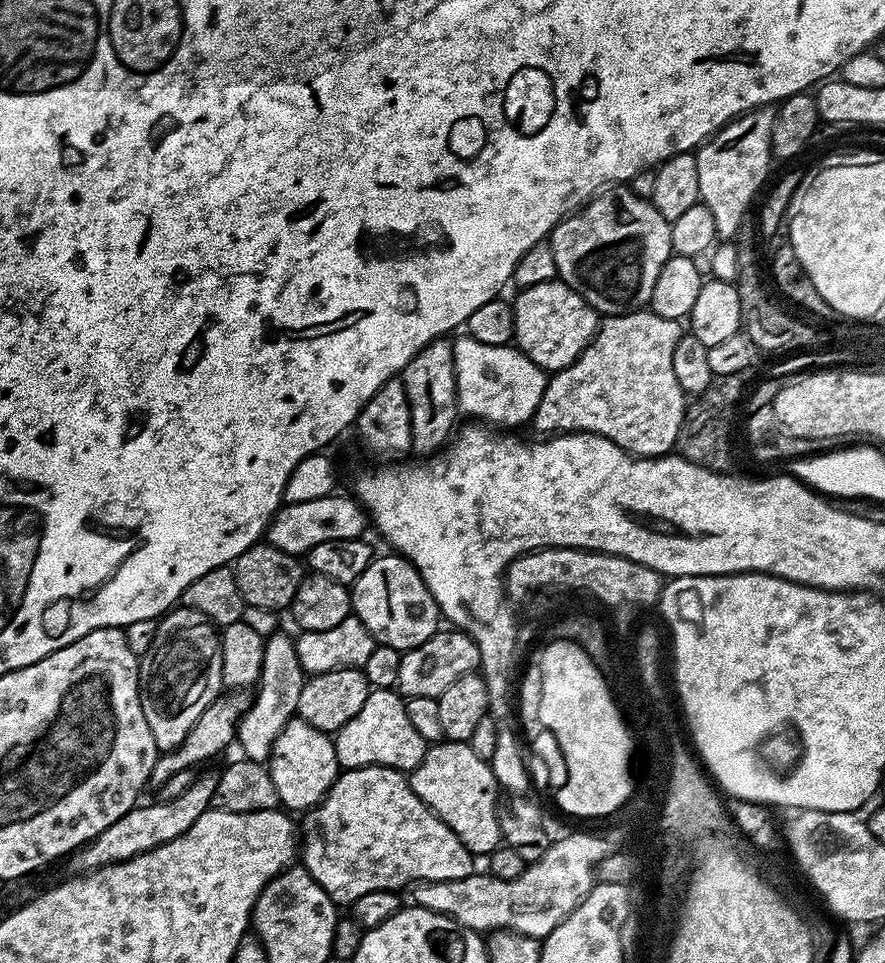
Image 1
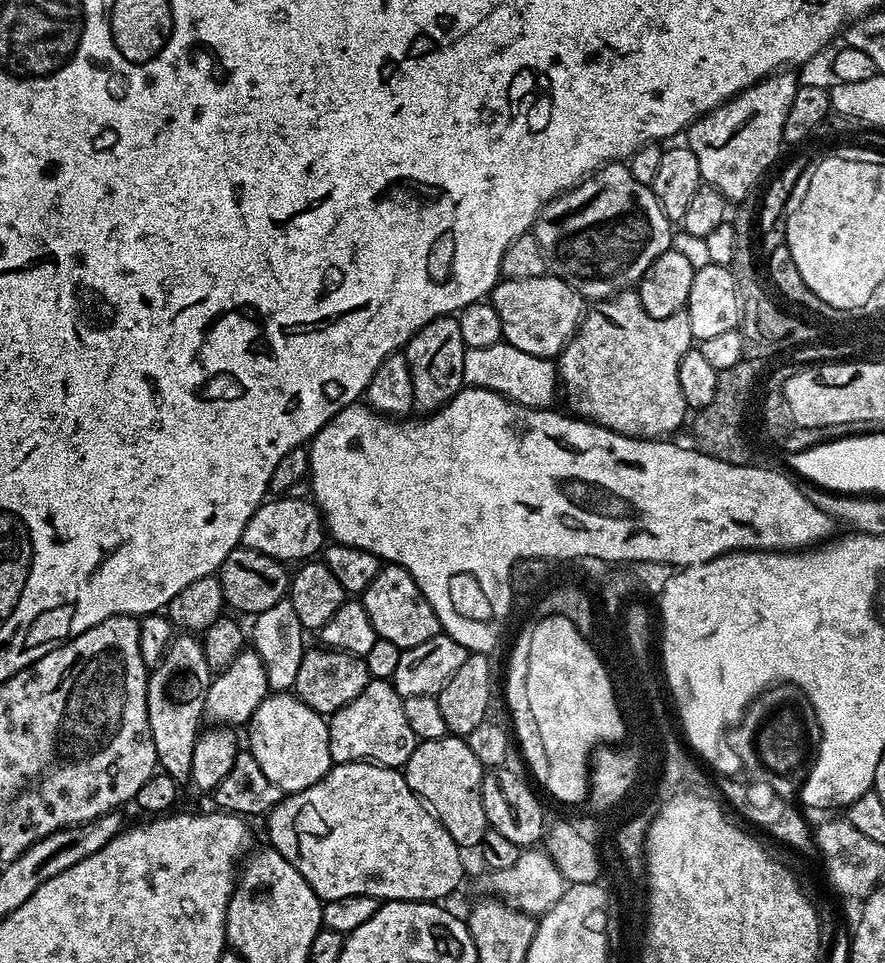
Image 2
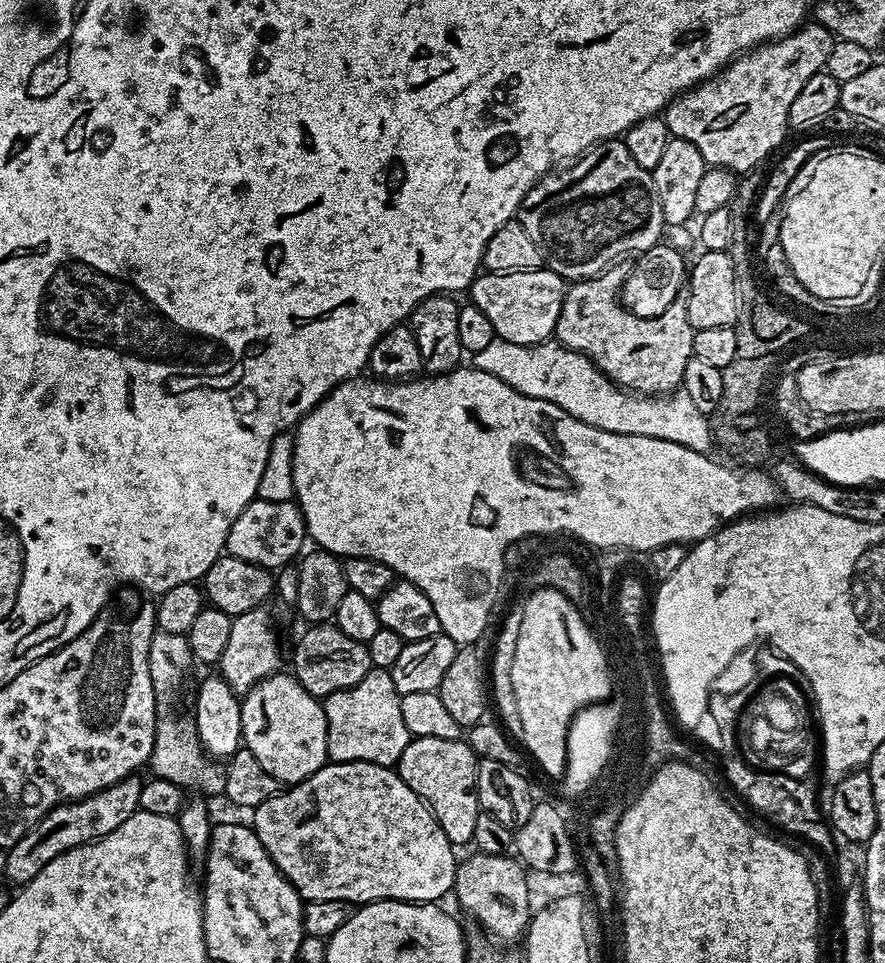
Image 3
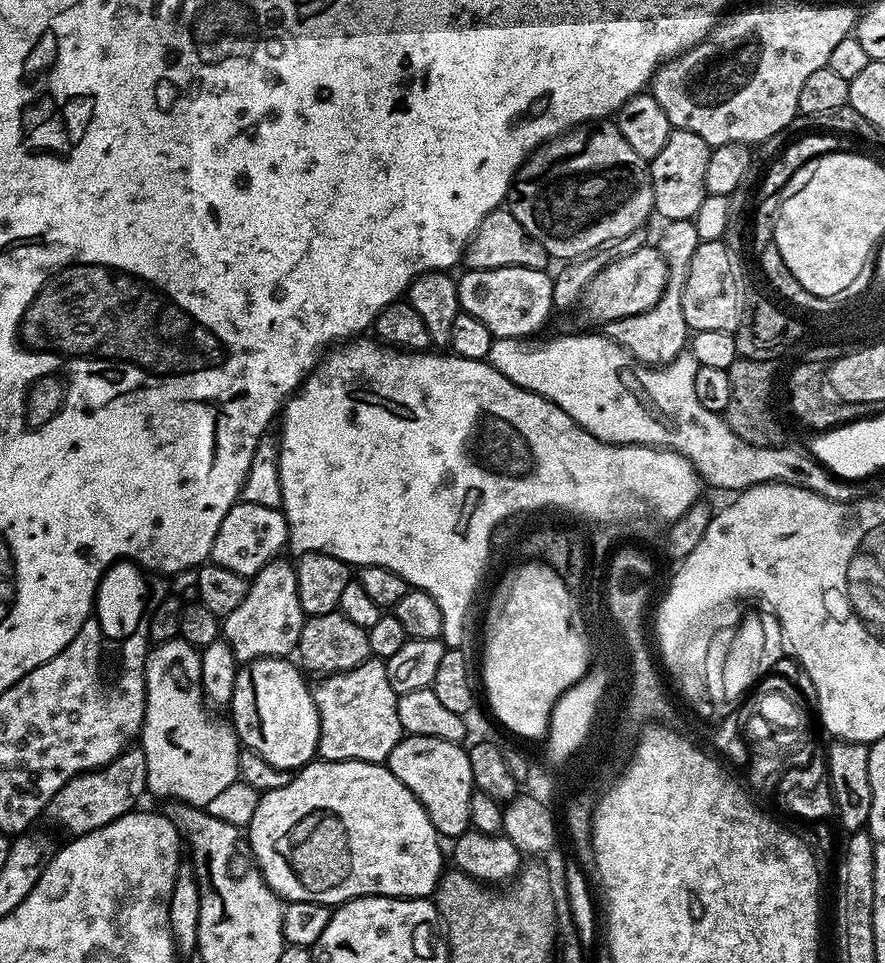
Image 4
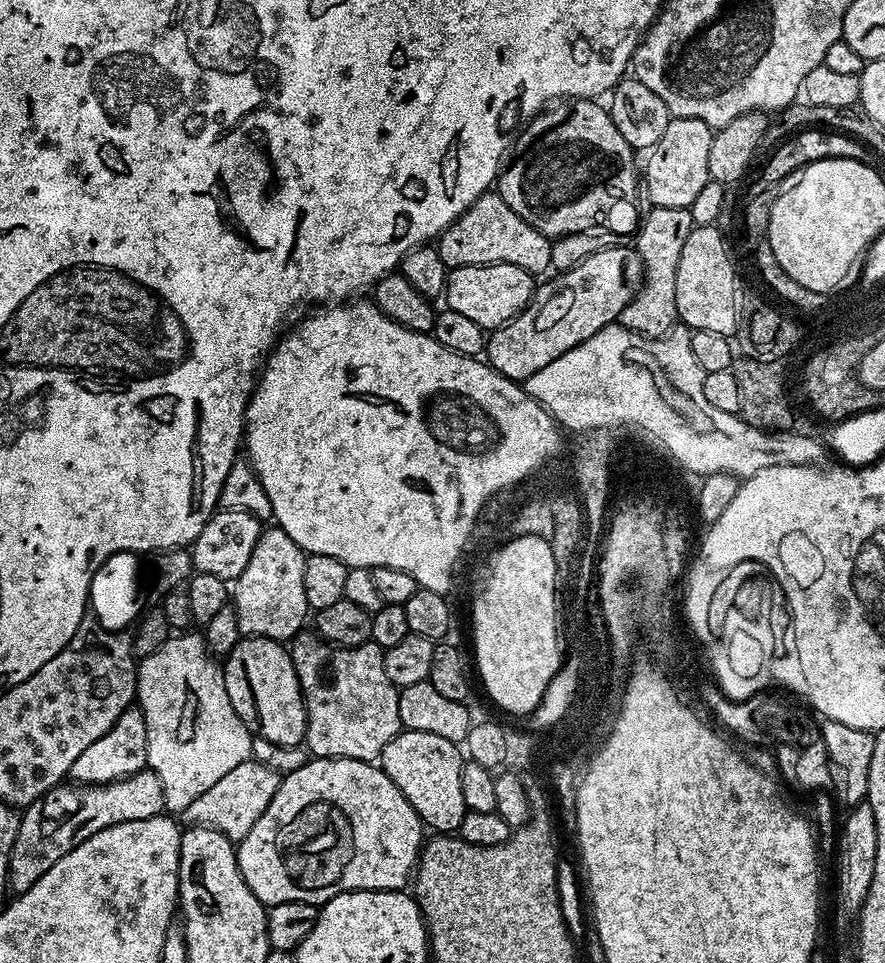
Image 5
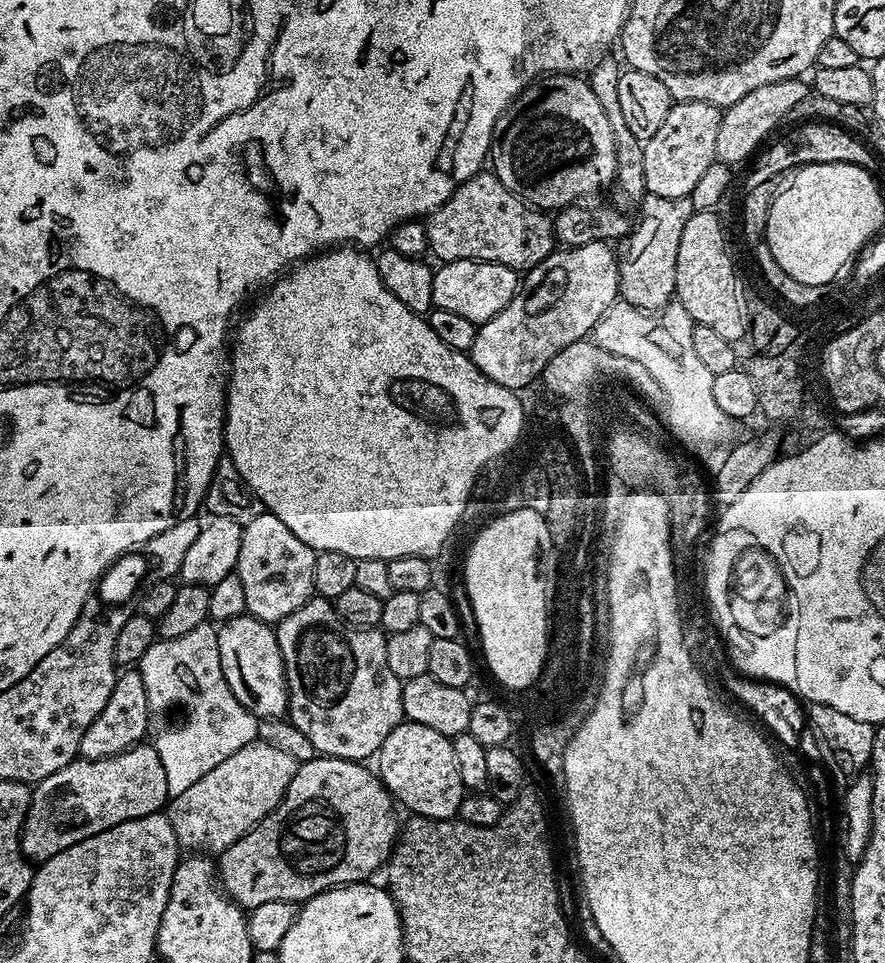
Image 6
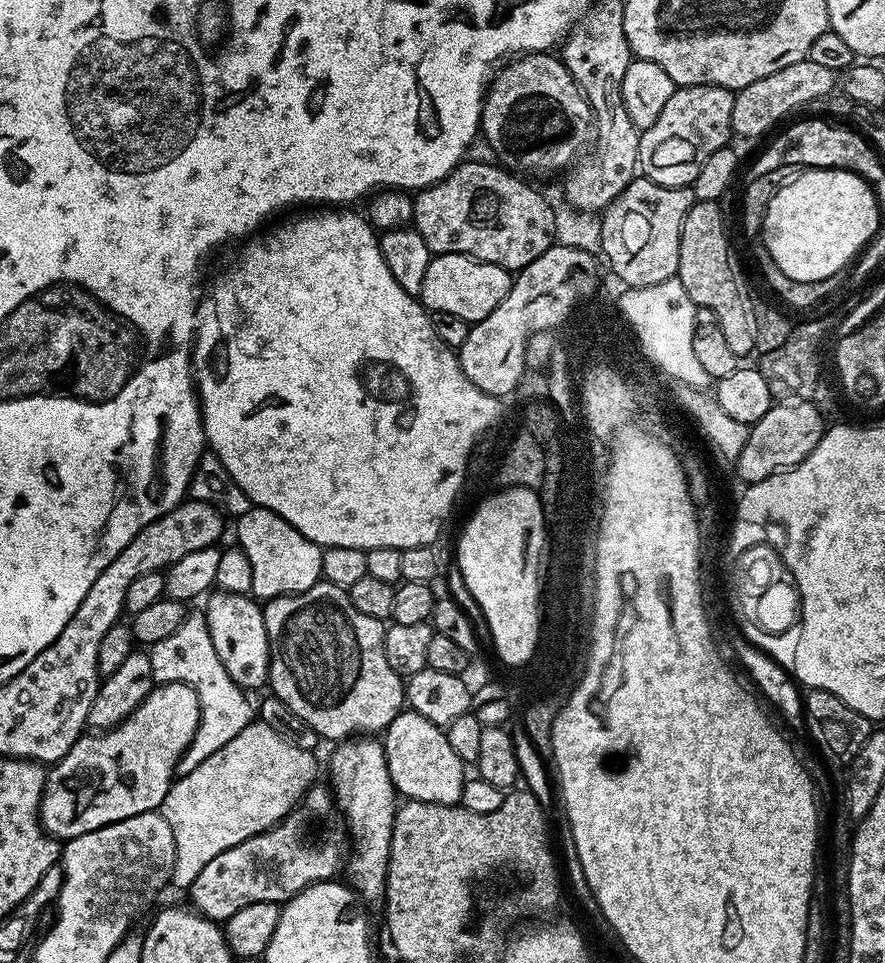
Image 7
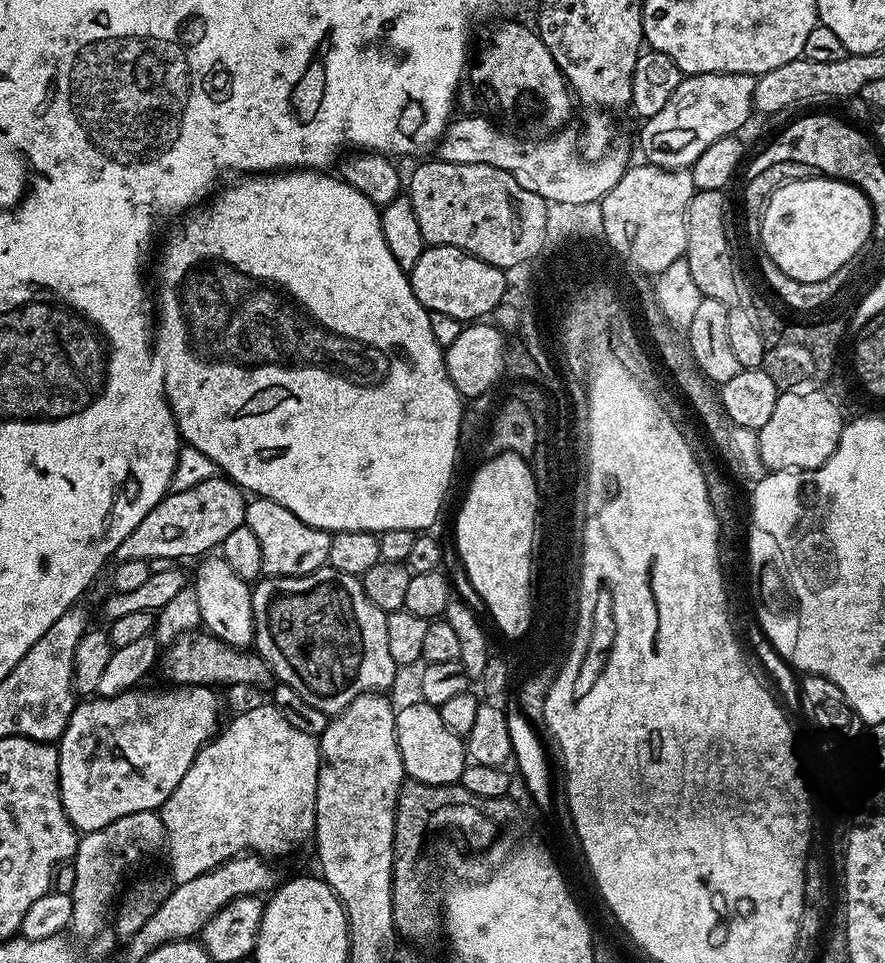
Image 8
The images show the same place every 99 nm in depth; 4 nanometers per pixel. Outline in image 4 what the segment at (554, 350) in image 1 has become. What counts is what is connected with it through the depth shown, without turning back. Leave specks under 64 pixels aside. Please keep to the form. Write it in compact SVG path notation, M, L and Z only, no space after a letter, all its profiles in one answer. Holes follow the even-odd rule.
M510 266L509 268L491 268L490 270L461 271L456 285L458 286L458 302L460 311L478 318L483 322L486 330L492 332L493 337L502 340L518 340L521 338L532 338L532 335L548 320L548 315L554 312L552 303L552 285L554 283L551 275L543 268L523 268L522 266Z

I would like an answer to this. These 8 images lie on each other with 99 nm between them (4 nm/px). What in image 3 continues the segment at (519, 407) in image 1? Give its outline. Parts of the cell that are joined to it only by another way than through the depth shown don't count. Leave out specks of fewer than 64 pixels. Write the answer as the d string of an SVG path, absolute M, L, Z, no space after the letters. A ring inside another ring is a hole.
M498 338L494 342L490 342L490 346L475 352L474 366L486 374L494 374L494 378L506 382L506 386L510 386L530 398L542 398L546 402L554 402L554 406L566 410L566 414L570 414L576 420L586 422L598 430L610 430L614 434L662 438L666 442L678 442L678 446L686 446L690 450L705 454L713 451L711 448L714 448L714 441L709 417L702 410L698 410L698 406L694 406L690 394L686 394L683 390L659 396L646 396L630 392L628 389L615 384L609 376L604 375L597 368L594 360L580 352L570 350L562 343L545 342L532 346L522 346Z

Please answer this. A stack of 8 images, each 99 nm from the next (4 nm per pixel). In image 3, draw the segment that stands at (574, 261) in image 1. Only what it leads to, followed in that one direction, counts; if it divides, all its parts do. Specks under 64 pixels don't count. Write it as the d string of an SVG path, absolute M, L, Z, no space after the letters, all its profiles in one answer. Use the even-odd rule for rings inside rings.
M620 138L602 140L599 144L589 148L588 151L575 162L569 163L559 170L553 170L549 172L547 176L543 176L526 194L523 202L520 203L518 222L526 230L526 234L530 234L530 238L534 238L534 246L538 246L538 250L544 255L544 263L548 269L551 272L557 272L558 275L563 276L565 281L568 282L591 280L593 276L603 272L605 268L617 263L621 258L628 258L624 256L632 258L639 253L650 250L655 244L661 243L663 236L660 235L666 231L664 215L662 214L662 202L658 198L658 190L652 181L651 171L642 166L638 166L638 162L634 162L634 158L630 155L630 150L626 150L623 139Z

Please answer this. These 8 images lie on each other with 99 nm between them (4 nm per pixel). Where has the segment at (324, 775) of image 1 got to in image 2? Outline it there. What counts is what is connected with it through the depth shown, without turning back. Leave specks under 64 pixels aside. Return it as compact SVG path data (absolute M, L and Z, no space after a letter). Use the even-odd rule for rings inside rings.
M273 691L254 710L246 725L248 744L254 762L262 766L262 771L274 786L285 792L301 792L317 784L333 762L328 741L328 720L320 716L310 706L300 701L291 691Z

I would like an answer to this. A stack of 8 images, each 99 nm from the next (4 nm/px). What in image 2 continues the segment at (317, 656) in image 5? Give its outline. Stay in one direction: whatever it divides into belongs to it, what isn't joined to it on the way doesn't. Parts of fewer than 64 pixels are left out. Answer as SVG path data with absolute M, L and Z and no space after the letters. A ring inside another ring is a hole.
M369 679L366 690L362 690L354 702L346 702L346 706L332 713L328 720L328 741L333 764L362 760L383 764L385 768L403 769L418 743L414 730L410 730L406 723L403 705L404 697L396 693L391 680Z

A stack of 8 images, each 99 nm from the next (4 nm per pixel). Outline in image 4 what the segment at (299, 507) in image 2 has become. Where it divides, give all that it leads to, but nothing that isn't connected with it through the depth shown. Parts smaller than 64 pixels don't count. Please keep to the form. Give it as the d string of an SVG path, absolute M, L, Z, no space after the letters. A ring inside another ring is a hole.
M240 500L222 520L211 546L209 559L251 579L262 566L277 559L284 544L286 546L288 543L288 523L280 508L259 506Z

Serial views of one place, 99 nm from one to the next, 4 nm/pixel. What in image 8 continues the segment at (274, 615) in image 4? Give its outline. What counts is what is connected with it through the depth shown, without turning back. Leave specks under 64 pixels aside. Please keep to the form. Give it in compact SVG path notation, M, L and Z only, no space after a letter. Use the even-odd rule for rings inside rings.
M249 499L244 509L244 523L254 530L258 538L264 576L301 576L316 572L328 563L332 533L302 522L298 514L290 514L290 510L286 510L286 506L278 506L278 502Z

